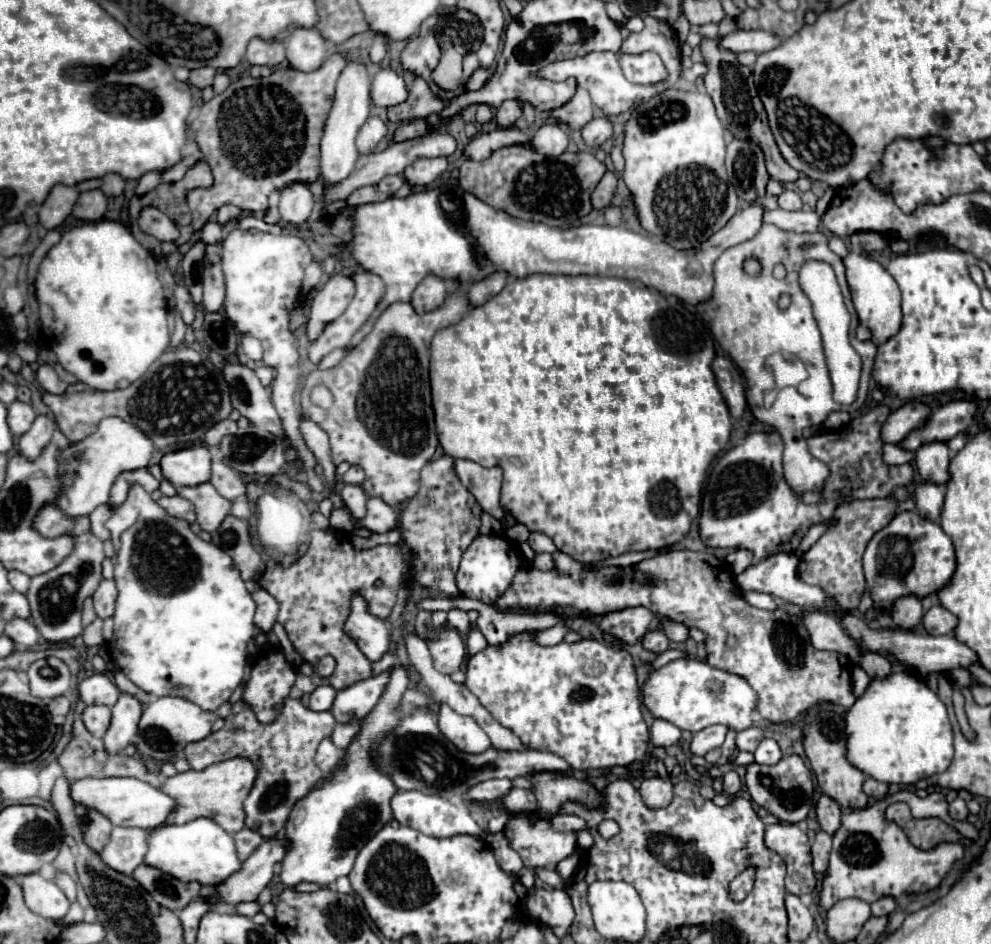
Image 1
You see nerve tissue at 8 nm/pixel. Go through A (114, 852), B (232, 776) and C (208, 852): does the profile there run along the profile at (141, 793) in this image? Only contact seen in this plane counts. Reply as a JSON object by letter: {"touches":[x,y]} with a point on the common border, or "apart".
{"A":{"touches":[132,826]},"B":{"touches":[172,799]},"C":{"touches":[158,827]}}

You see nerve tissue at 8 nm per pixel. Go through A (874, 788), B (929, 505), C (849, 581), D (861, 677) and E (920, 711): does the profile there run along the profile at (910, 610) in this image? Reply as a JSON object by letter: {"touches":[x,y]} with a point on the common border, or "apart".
{"A":"apart","B":"apart","C":"apart","D":"apart","E":"apart"}

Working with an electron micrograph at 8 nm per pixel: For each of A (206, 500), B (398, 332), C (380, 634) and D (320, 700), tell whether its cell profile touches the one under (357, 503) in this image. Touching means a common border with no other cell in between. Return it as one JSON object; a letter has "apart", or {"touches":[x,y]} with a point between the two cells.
{"A":"apart","B":{"touches":[364,491]},"C":"apart","D":"apart"}

